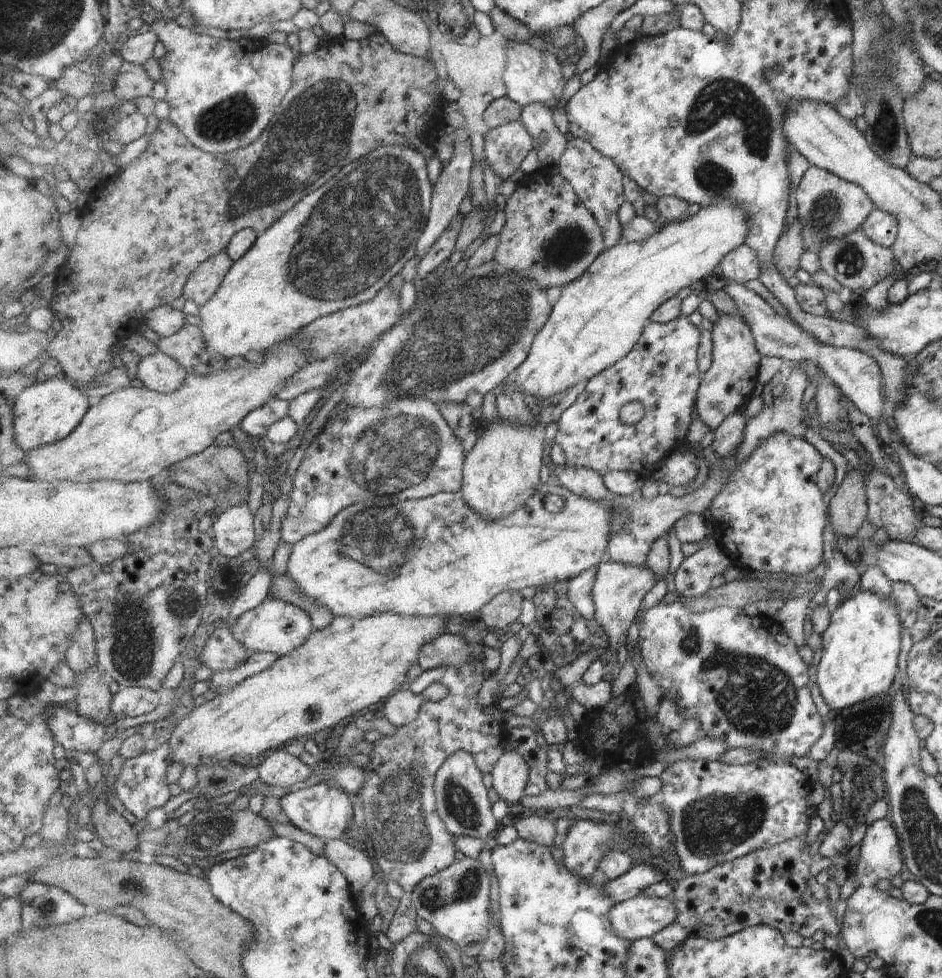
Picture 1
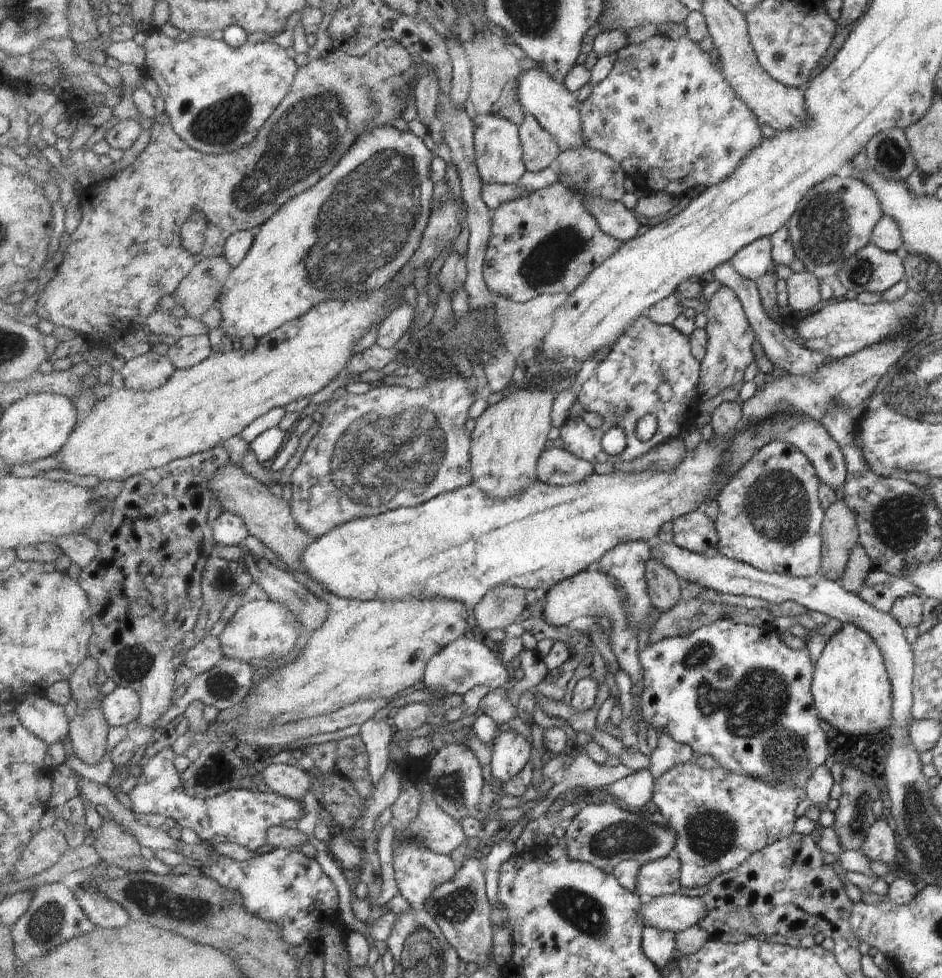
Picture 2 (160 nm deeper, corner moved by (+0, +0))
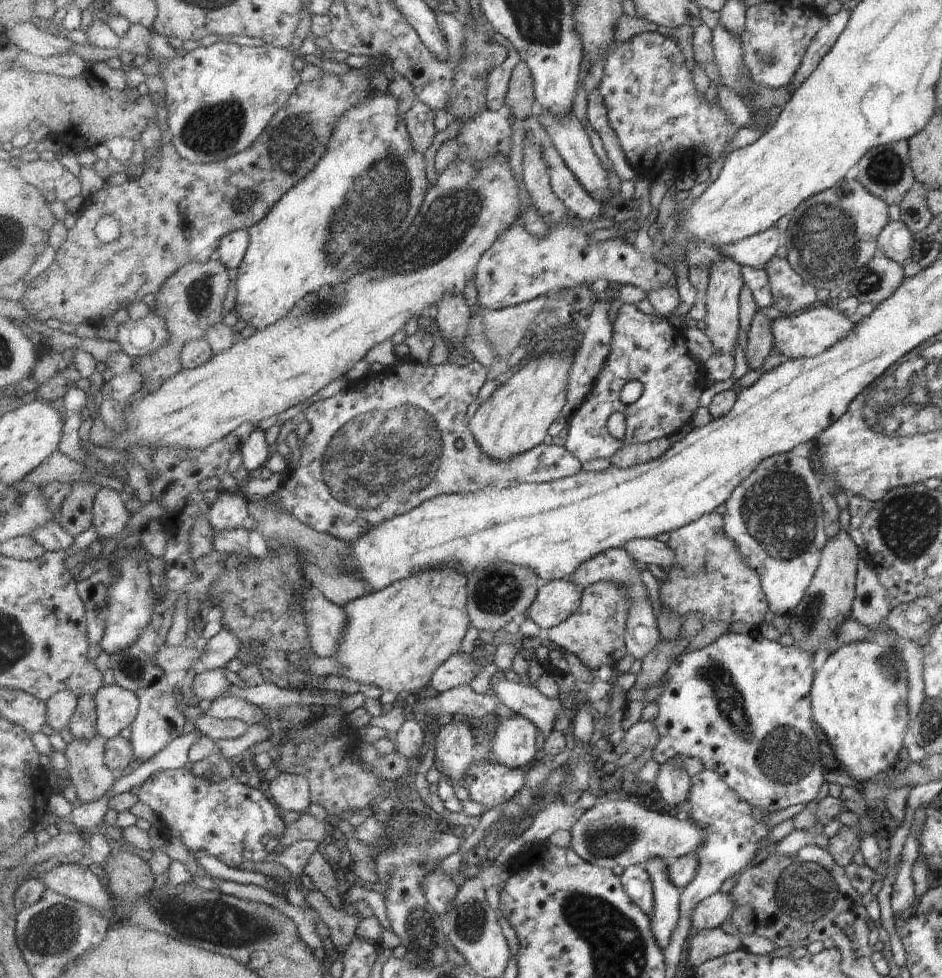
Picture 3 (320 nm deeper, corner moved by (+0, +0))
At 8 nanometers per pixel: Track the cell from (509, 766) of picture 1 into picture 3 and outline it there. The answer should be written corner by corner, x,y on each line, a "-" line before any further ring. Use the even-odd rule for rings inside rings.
516,715
501,720
496,728
490,756
508,769
527,768
540,757
537,752
539,729
529,718

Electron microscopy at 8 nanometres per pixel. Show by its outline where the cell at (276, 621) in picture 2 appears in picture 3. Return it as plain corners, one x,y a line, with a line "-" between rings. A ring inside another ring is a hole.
222,628
201,651
201,666
206,671
225,668
233,658
238,658
241,648
243,640
233,630

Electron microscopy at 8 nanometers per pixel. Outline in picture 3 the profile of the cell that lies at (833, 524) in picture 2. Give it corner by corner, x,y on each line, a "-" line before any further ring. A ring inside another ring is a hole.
837,530
835,536
826,538
825,546
821,548
819,568
810,582
804,599
781,620
789,626
788,634
793,638
793,645
809,654
827,646
827,638
835,638
835,628
847,619
851,611
854,596
856,565
859,560
857,547
844,530

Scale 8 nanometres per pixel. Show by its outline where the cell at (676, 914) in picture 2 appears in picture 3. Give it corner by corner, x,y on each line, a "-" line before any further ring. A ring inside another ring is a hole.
716,893
714,896
699,902
693,910
693,928
698,931
720,928
731,920
735,912
735,900
731,894

